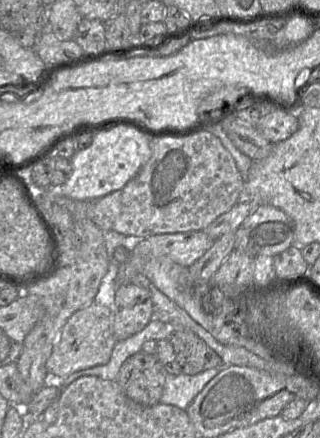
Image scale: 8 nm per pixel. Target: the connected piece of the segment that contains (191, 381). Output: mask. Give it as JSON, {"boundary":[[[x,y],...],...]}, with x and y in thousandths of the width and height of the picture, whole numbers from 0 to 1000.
{"boundary":[[[669,838],[613,856],[522,854],[497,920],[581,936],[613,902],[684,847],[688,838]]]}

